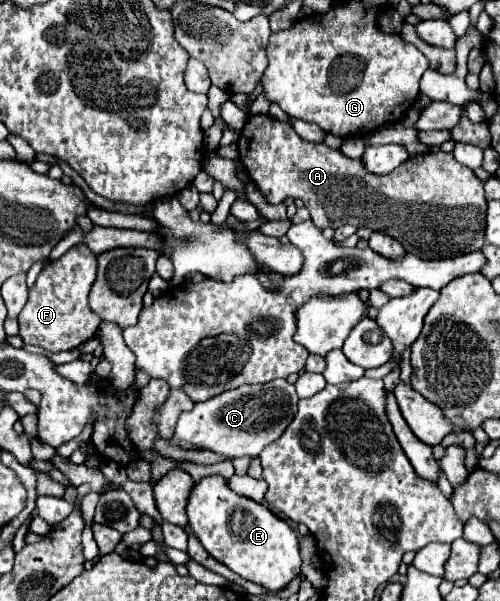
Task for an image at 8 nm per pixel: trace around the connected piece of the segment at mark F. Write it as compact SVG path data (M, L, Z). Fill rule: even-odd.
M85 244L73 246L59 260L51 260L37 276L33 288L29 290L29 300L17 318L21 340L47 352L63 352L93 338L101 324L101 318L89 306L89 290L95 278L97 256L85 248Z

